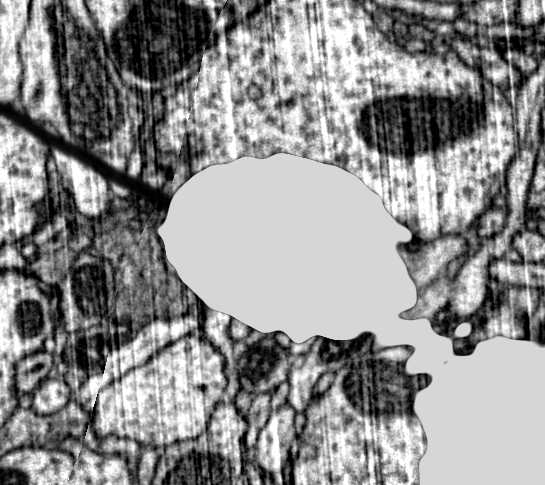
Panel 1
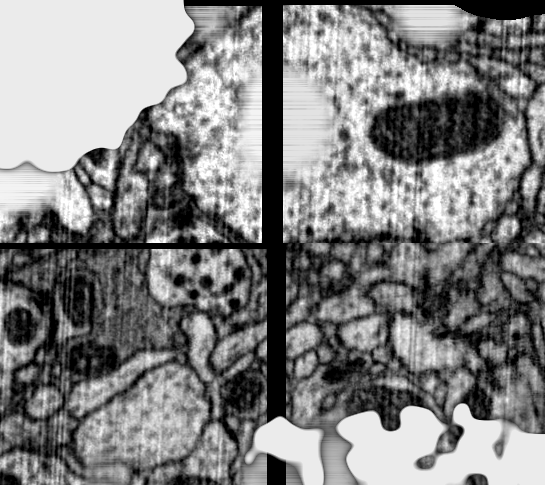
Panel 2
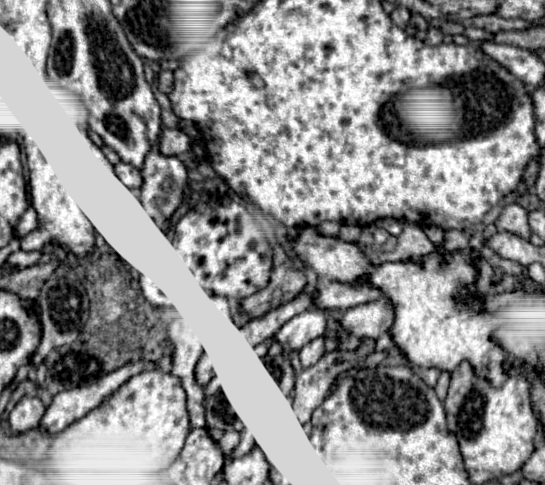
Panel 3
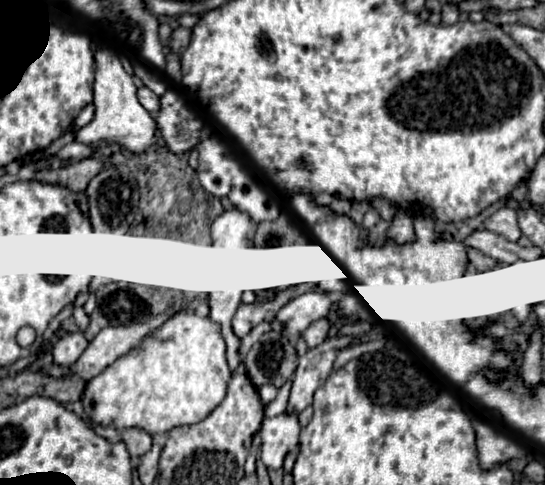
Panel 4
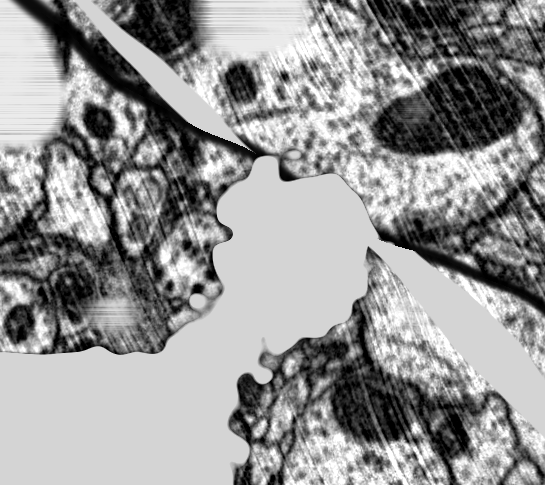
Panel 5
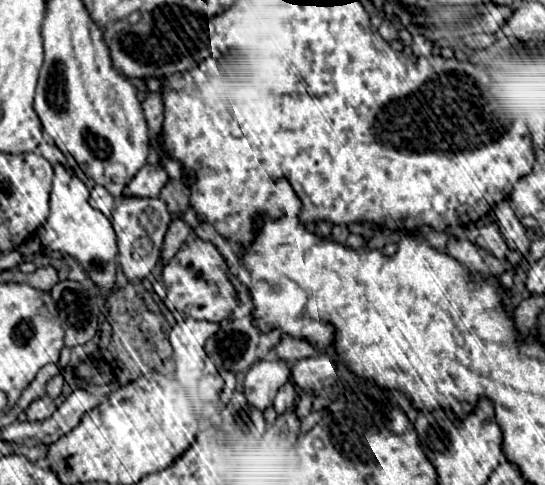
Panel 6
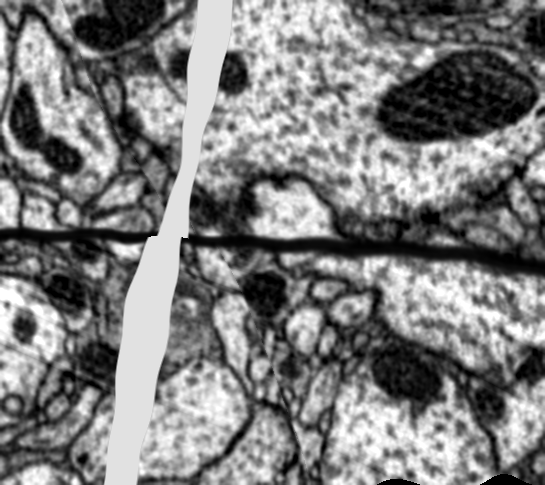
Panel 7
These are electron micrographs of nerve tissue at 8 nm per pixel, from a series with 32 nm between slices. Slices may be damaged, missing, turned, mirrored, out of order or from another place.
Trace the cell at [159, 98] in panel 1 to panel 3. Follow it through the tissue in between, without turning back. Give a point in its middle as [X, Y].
[167, 79]

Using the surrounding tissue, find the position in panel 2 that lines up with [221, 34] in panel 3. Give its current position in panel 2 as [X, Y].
[207, 41]

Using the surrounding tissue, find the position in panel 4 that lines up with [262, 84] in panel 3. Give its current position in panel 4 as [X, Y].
[274, 62]

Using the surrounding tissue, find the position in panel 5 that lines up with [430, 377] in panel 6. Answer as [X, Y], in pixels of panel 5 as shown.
[441, 378]

